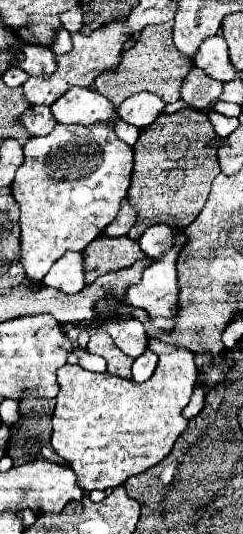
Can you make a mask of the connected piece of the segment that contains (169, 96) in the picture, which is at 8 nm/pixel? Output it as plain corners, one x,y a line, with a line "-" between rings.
168,21
168,23
144,27
136,45
130,47
128,51
124,51
122,63
118,65
118,69
102,73
96,79
94,89
100,95
108,97
108,101
112,101
112,105
116,109
120,107
120,103
124,99
128,99
128,97
132,97
134,93
140,93
140,91
156,93
158,97
162,97
168,103
176,103
180,99
180,85
190,71
190,63
182,59
180,51
176,49
176,45
172,41
172,25
174,23

